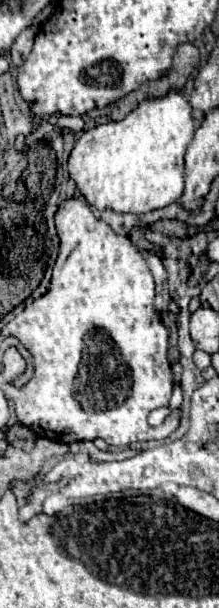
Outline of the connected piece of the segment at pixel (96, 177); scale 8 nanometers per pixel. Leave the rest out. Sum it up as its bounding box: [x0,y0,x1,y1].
[68,91,196,213]

